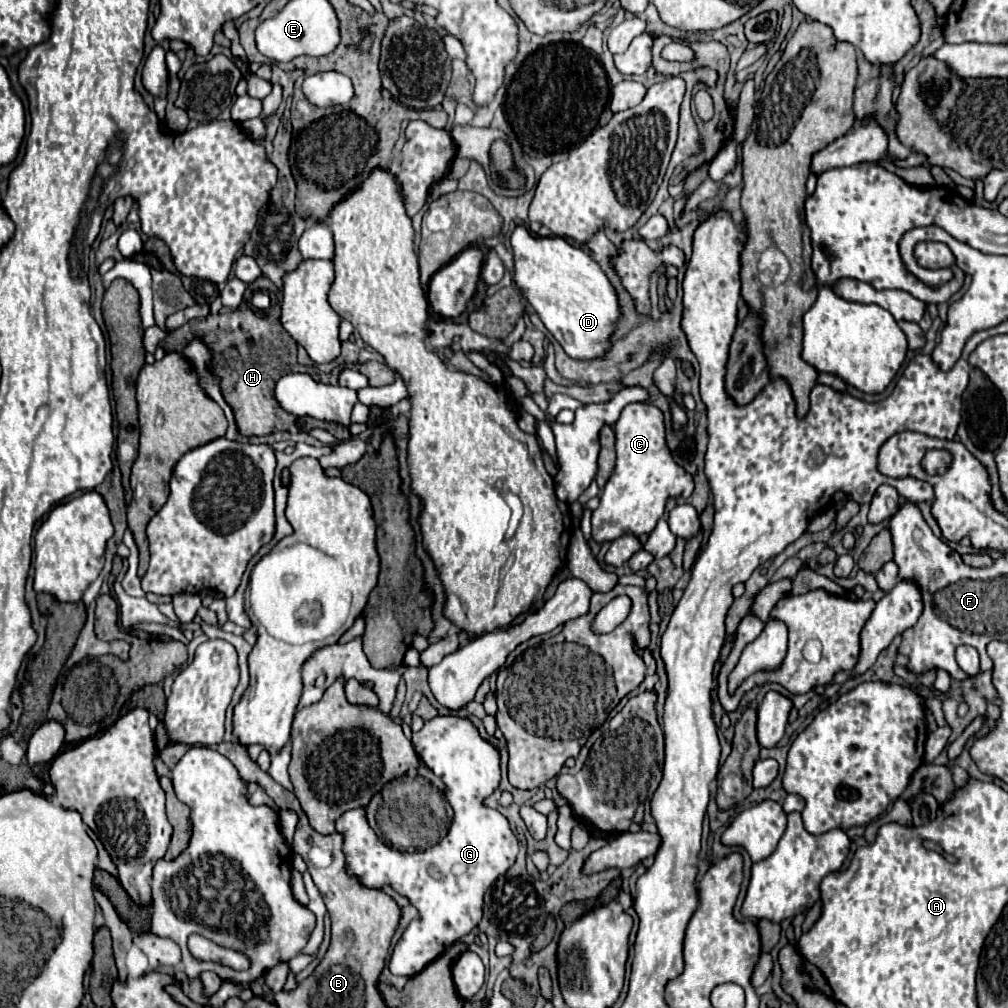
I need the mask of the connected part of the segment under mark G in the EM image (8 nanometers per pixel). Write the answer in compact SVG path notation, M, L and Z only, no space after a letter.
M487 806L483 808L483 812L481 812L481 808L479 808L479 812L475 812L475 808L465 808L461 812L461 826L449 826L447 836L439 844L435 844L423 852L413 852L413 854L399 852L399 850L387 846L375 834L375 830L369 826L367 812L363 808L345 812L337 820L337 832L343 836L343 852L347 856L347 872L351 876L355 876L361 882L361 886L383 888L389 884L395 892L405 896L419 910L419 916L421 916L419 938L411 938L413 946L409 946L409 950L407 950L407 946L395 946L393 954L389 958L389 970L393 974L401 974L401 976L413 976L413 974L421 972L423 966L427 966L431 960L441 956L455 940L469 934L479 924L479 920L483 916L483 894L485 894L485 890L501 874L505 874L509 870L509 866L513 866L517 852L519 852L519 842L517 842L513 830L509 826L509 820L497 810L491 812Z

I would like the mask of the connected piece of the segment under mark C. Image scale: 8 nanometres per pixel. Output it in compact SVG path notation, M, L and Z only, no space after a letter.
M639 402L627 404L615 424L615 436L615 468L607 484L603 486L599 506L593 510L591 516L593 540L599 544L613 542L615 538L625 534L651 534L657 526L657 520L665 514L667 498L689 498L695 486L693 476L675 464L665 444L663 412L655 406L639 406Z

